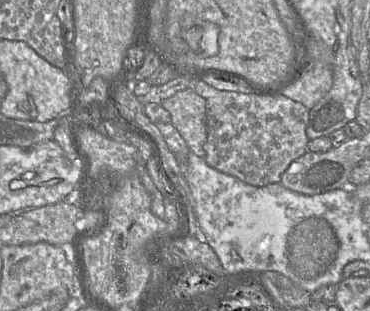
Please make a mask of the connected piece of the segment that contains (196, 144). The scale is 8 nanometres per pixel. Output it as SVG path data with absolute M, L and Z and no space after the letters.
M192 88L177 92L161 105L170 113L171 119L189 149L205 158L204 144L207 140L206 101Z

